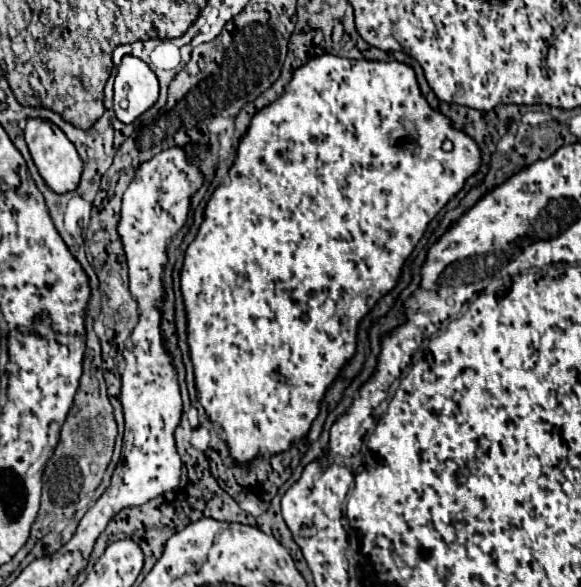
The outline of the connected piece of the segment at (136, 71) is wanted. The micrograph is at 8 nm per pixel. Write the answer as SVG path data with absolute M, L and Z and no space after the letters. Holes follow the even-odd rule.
M124 56L114 80L114 112L124 124L134 122L158 100L158 78L136 56ZM128 100L128 108L120 108L120 102Z

